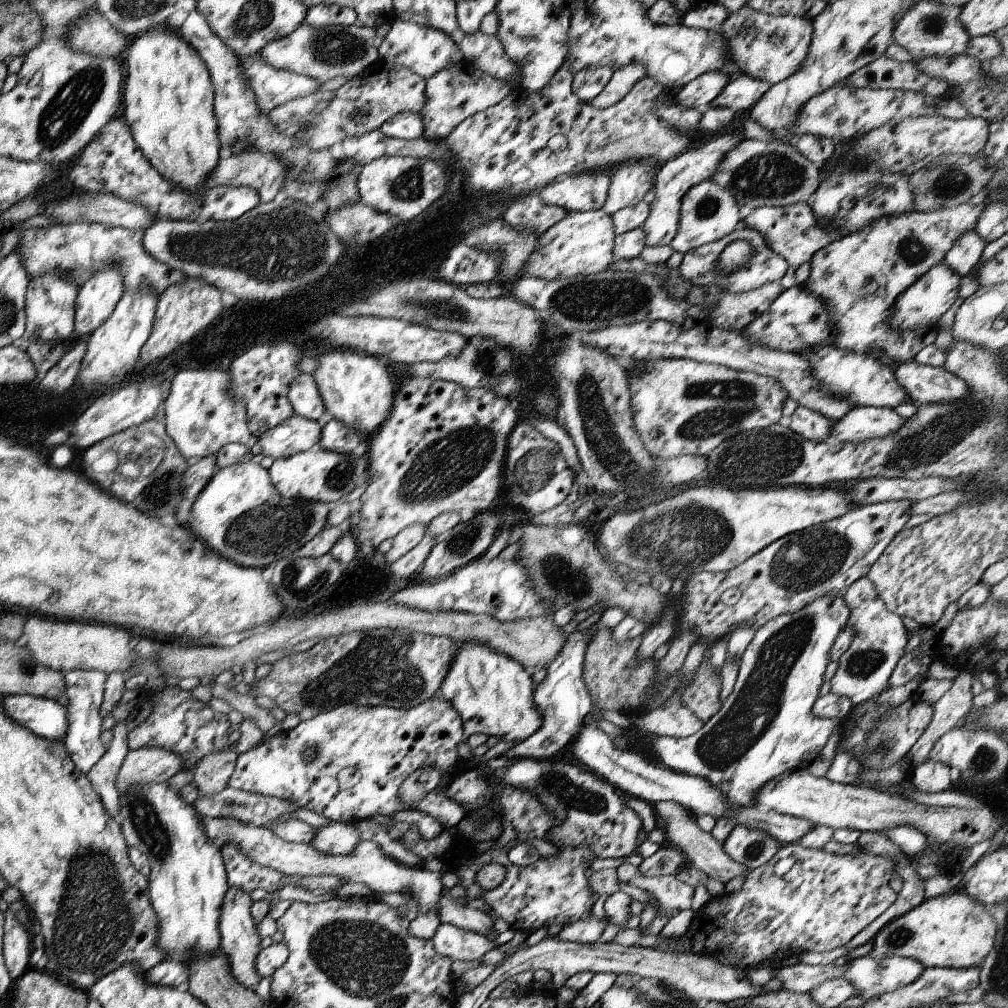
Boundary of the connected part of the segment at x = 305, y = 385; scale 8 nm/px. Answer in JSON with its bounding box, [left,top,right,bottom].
[288,374,325,421]

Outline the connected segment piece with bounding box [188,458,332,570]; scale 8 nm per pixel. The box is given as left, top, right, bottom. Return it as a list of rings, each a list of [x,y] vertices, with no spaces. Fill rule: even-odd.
[[[247,458],[242,463],[218,470],[210,478],[206,488],[192,504],[188,526],[192,526],[192,532],[224,558],[240,566],[254,566],[263,570],[272,562],[287,562],[296,550],[303,548],[318,532],[322,532],[326,528],[331,508],[332,504],[318,500],[283,498],[274,488],[268,469]]]

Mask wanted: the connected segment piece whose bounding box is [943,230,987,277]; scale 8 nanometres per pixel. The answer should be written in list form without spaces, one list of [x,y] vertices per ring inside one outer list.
[[[970,230],[954,242],[954,246],[946,252],[943,262],[958,276],[966,277],[977,266],[986,246],[978,232]]]

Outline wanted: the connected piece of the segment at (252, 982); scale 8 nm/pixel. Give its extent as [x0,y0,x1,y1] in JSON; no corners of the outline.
[218,887,262,989]

